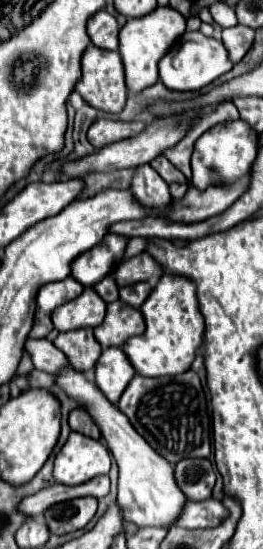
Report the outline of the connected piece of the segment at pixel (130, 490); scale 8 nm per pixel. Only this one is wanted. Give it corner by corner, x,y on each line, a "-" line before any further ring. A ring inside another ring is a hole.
67,367
57,375
57,387
65,389
69,397
81,401
99,425
101,435
119,465
117,503
123,509
125,517
133,521
137,527
171,527
183,513
183,505
187,501
187,497
175,481
175,467
165,457
155,453
155,449
151,449
151,445
147,445
147,441
143,441
139,433
135,433
127,417
123,417
123,413
119,413
119,409
113,403
109,403
107,397
103,397
103,393
85,379
83,373

